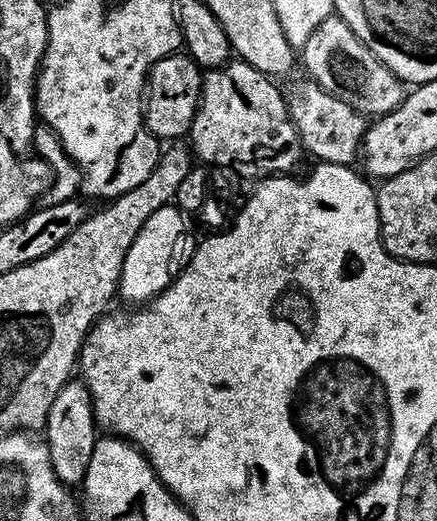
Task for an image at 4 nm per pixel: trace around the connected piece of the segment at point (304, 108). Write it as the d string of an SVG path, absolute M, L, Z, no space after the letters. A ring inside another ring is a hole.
M308 81L305 90L289 102L289 115L300 139L306 147L311 146L316 161L326 165L348 165L349 154L364 143L368 133L368 121L364 115L351 109L328 93L315 81Z

